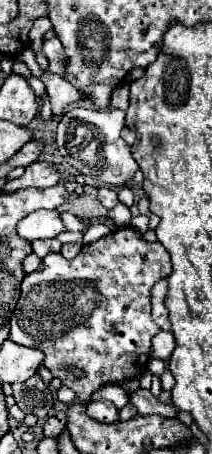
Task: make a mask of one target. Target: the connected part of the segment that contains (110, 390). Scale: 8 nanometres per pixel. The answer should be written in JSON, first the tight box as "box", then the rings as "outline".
{"box":[93,384,129,408],"outline":[[[105,384],[103,388],[99,388],[93,394],[93,400],[109,400],[117,408],[123,408],[129,402],[129,396],[127,396],[127,392],[119,384]]]}

